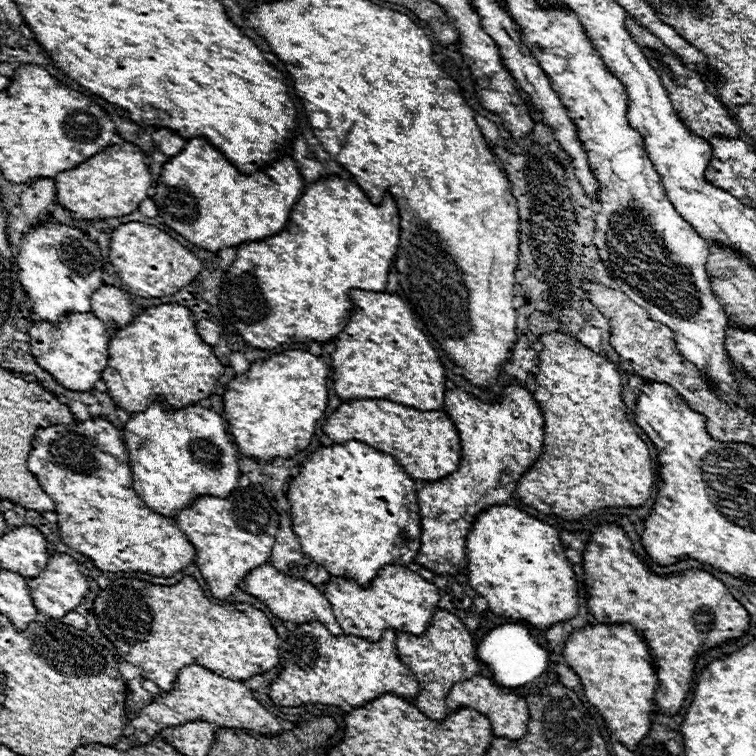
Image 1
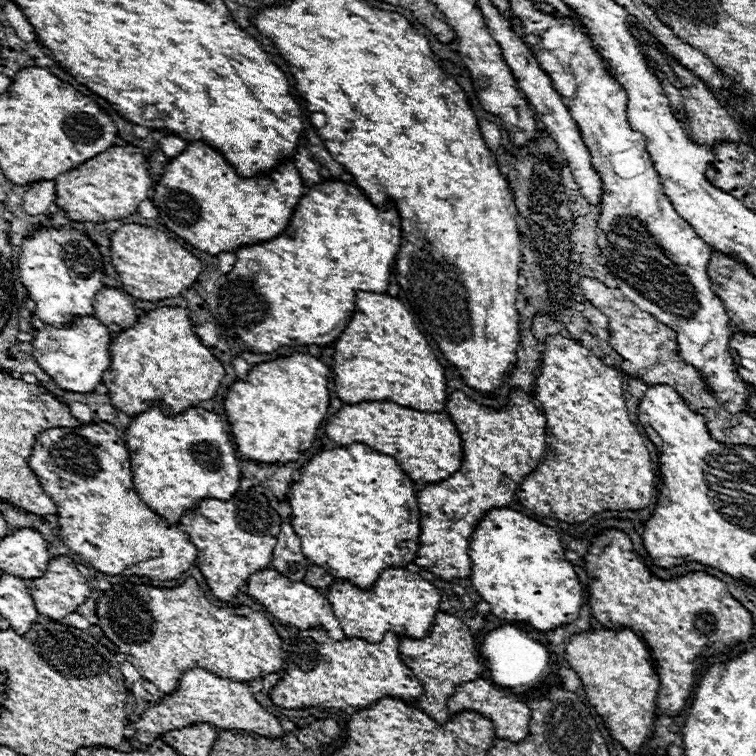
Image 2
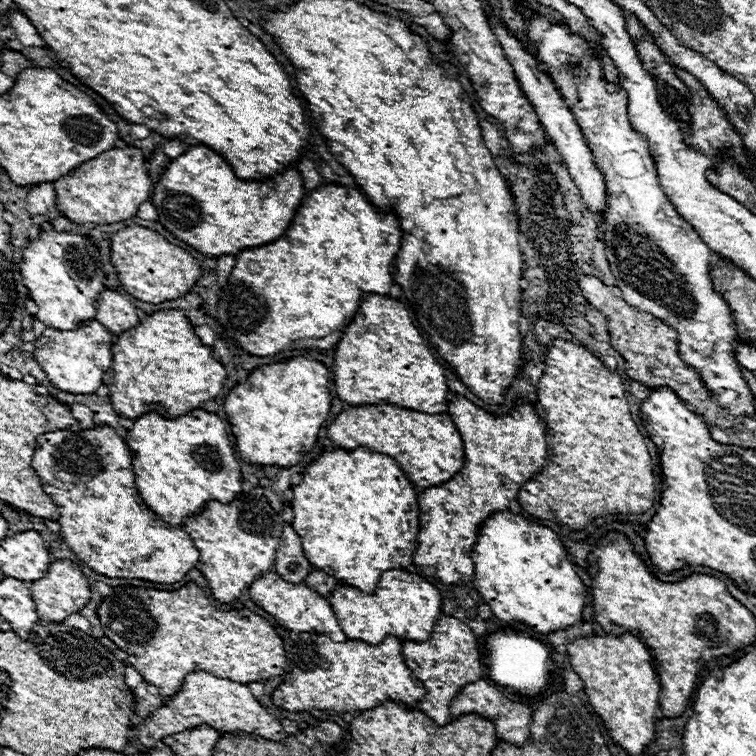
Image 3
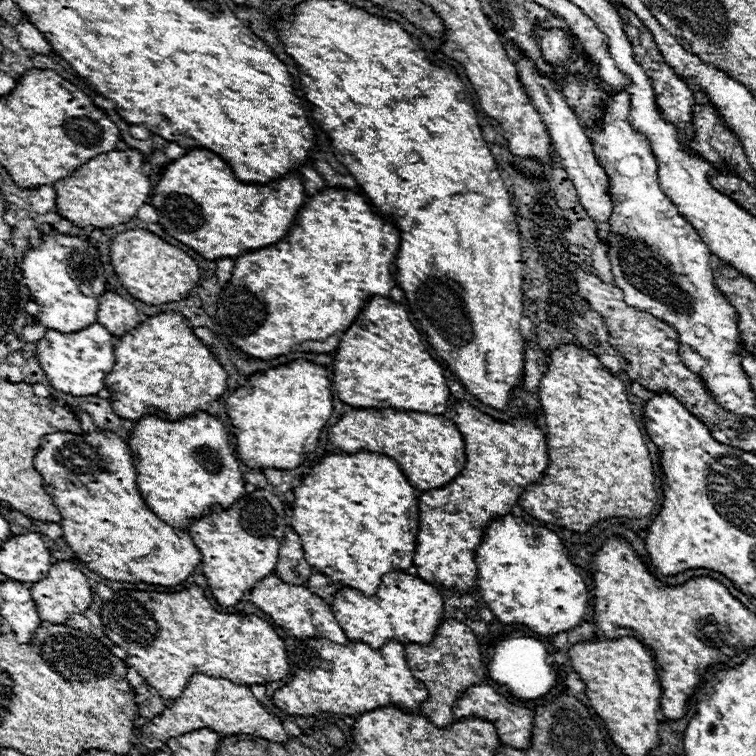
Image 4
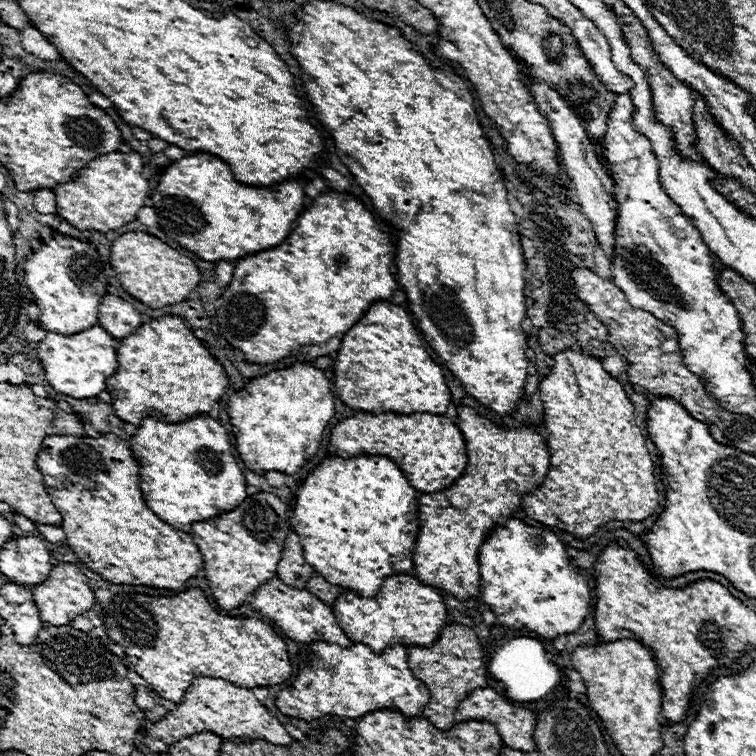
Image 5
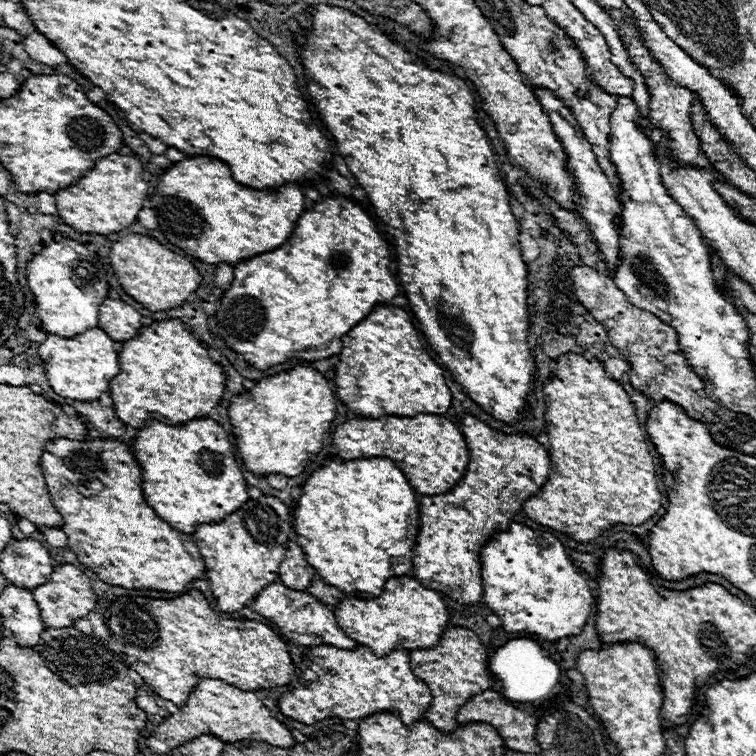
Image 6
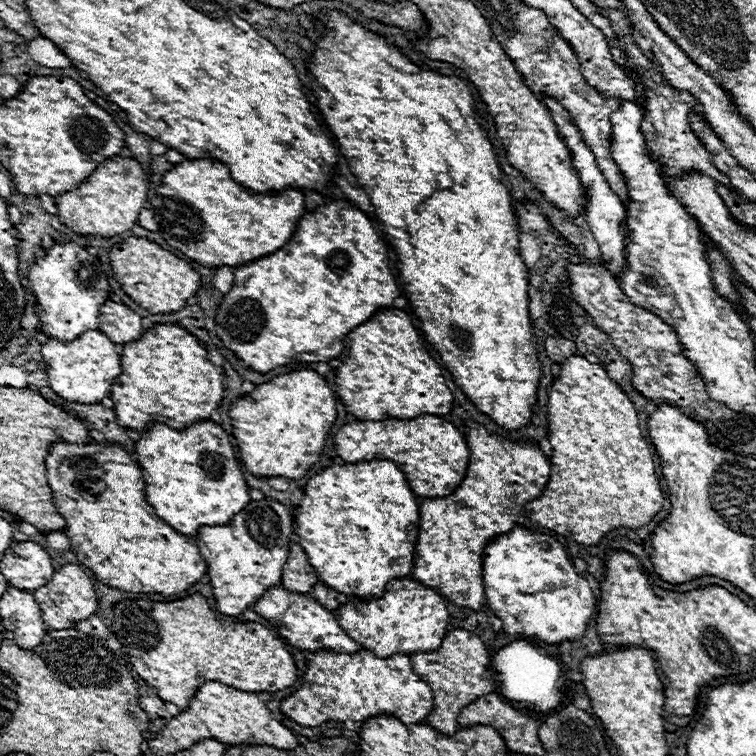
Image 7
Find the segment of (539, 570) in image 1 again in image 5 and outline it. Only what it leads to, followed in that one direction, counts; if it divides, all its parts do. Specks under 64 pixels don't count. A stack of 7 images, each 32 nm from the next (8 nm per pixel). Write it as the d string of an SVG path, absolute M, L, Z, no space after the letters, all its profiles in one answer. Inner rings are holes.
M508 518L504 526L494 526L478 548L480 566L480 596L496 614L498 622L508 628L526 628L542 638L556 638L580 628L590 608L590 588L586 580L570 564L564 544L548 530L532 528L518 518Z

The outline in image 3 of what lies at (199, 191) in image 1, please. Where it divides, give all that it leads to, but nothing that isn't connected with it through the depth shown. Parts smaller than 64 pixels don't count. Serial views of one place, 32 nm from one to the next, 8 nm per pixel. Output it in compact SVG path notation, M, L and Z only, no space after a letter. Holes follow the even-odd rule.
M194 144L182 156L170 160L154 186L152 204L158 208L158 220L166 230L198 252L216 258L280 238L290 226L302 196L302 176L294 166L272 180L240 180L220 154Z

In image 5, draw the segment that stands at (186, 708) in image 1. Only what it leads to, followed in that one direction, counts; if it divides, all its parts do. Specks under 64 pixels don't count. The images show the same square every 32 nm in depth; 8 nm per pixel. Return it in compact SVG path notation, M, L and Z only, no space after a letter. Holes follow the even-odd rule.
M196 676L190 688L186 690L184 698L176 704L176 708L168 710L162 720L148 724L144 728L144 736L160 740L164 744L172 744L184 736L190 736L202 730L210 730L222 740L248 736L252 740L260 738L280 746L286 746L292 742L292 736L284 730L284 726L274 716L268 714L268 710L256 700L252 690L240 688L240 686L234 686L232 682L226 682L222 678L210 678L210 676Z

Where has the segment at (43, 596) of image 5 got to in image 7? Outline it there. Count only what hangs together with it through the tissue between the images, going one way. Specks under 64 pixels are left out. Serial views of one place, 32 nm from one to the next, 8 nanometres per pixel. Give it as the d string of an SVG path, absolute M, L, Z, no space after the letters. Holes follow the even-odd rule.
M74 564L60 566L52 574L52 580L46 586L40 586L38 590L34 590L32 594L42 610L42 620L50 630L72 628L72 626L76 626L76 622L88 620L88 616L98 610L98 596L94 592L92 580Z

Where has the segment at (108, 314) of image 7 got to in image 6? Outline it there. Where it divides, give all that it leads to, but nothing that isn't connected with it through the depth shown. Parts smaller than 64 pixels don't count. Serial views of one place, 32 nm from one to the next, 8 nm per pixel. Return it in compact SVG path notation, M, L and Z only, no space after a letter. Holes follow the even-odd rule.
M106 298L98 314L98 326L116 342L124 342L136 336L136 332L142 326L140 320L142 316L132 306L114 298Z

